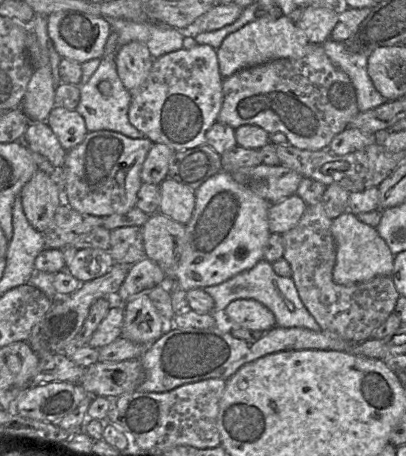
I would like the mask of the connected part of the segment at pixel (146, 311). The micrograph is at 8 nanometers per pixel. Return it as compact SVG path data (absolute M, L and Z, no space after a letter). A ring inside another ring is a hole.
M146 292L131 297L124 311L121 337L140 345L149 345L174 326L160 315Z

